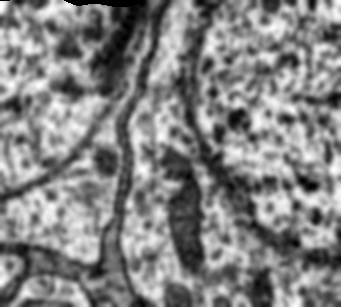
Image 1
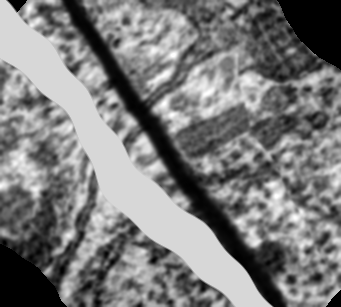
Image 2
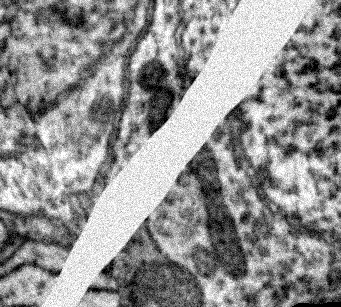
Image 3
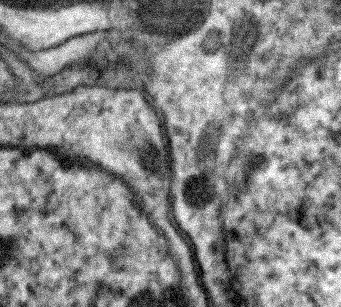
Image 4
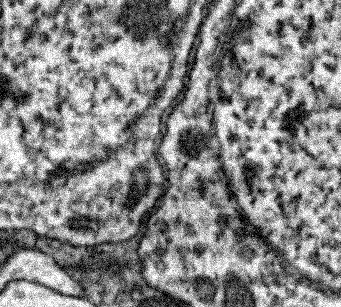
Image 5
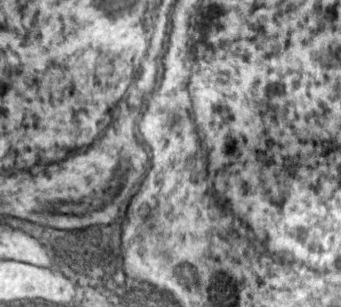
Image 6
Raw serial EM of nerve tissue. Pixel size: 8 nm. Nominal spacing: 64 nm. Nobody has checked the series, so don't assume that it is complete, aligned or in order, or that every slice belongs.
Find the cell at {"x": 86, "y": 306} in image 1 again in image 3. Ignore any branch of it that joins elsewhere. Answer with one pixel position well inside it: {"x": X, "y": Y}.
{"x": 53, "y": 258}

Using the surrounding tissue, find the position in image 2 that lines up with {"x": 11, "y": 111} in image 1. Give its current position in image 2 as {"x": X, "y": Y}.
{"x": 32, "y": 94}

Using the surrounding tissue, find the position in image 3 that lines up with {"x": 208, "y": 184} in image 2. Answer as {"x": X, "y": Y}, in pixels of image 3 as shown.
{"x": 246, "y": 137}

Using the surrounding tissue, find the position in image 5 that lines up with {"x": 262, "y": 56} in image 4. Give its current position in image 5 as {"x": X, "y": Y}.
{"x": 256, "y": 276}

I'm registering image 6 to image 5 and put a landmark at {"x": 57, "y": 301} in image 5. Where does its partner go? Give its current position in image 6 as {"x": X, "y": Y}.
{"x": 48, "y": 280}

